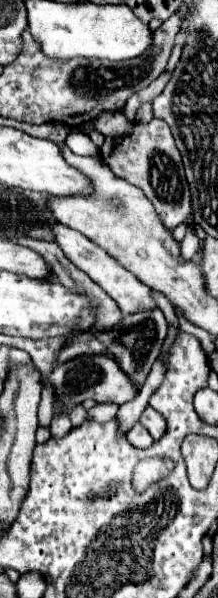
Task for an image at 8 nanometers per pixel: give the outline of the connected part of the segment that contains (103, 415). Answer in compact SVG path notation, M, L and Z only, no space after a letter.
M97 404L95 408L89 410L89 418L95 422L109 422L115 418L119 406L117 404Z

